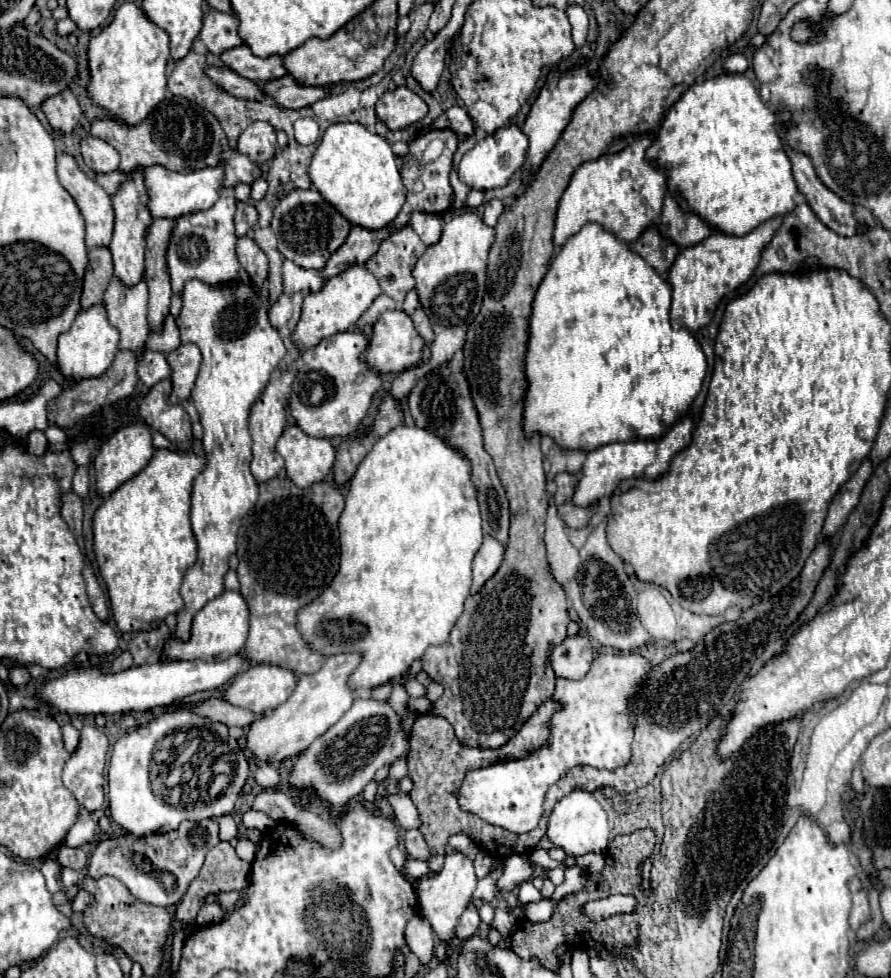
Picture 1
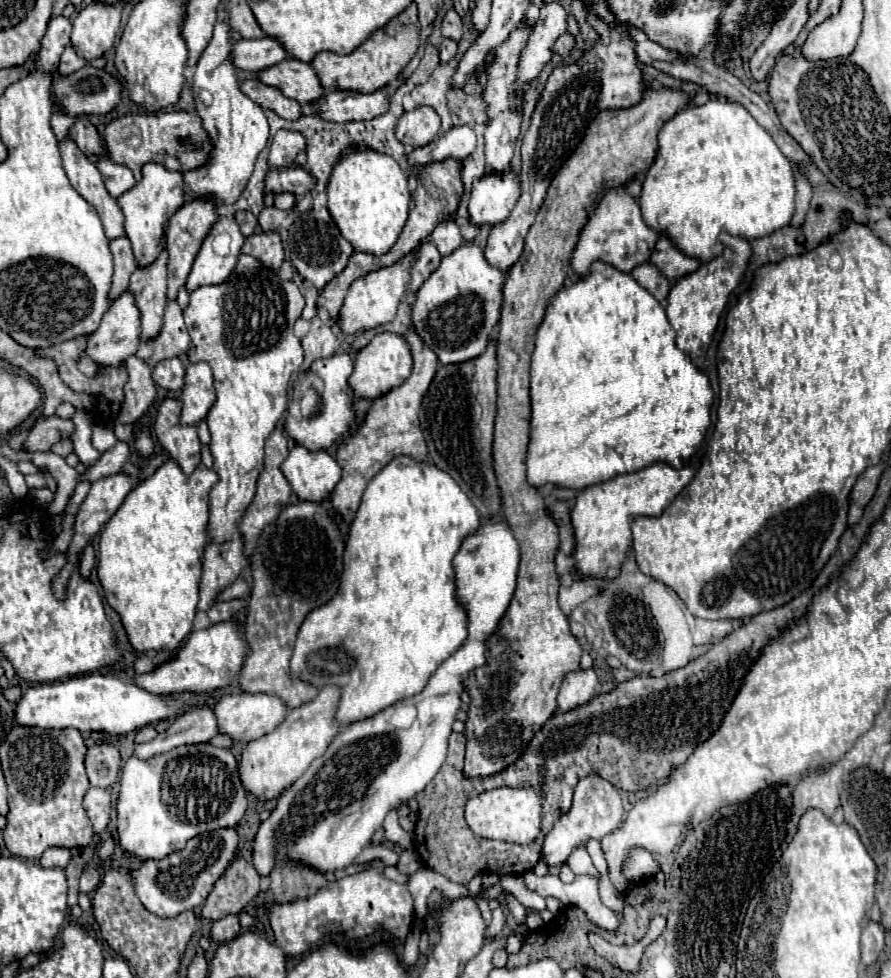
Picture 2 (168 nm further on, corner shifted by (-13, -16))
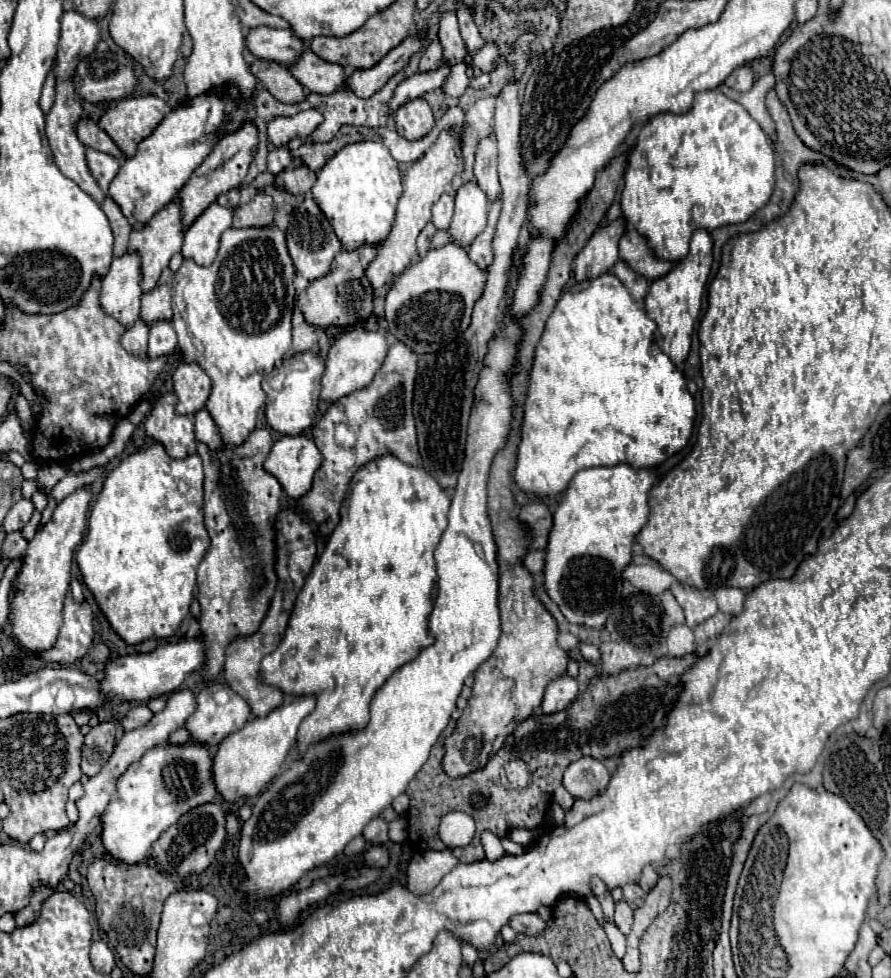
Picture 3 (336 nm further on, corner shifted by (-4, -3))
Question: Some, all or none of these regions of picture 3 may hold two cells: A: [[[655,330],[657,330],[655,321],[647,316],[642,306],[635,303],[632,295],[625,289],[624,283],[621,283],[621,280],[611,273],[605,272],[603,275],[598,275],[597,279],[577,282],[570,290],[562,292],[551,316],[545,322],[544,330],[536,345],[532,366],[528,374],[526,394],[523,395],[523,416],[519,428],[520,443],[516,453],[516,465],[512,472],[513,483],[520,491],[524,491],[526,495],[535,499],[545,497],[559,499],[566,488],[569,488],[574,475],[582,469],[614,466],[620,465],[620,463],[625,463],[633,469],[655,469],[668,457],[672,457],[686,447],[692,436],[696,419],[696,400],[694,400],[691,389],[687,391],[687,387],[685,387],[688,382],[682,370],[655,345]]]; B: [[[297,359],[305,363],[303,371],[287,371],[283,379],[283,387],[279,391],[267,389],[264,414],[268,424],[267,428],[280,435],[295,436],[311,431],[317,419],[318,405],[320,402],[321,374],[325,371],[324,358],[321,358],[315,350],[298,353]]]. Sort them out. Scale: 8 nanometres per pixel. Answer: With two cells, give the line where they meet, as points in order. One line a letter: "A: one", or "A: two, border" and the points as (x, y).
A: one
B: one

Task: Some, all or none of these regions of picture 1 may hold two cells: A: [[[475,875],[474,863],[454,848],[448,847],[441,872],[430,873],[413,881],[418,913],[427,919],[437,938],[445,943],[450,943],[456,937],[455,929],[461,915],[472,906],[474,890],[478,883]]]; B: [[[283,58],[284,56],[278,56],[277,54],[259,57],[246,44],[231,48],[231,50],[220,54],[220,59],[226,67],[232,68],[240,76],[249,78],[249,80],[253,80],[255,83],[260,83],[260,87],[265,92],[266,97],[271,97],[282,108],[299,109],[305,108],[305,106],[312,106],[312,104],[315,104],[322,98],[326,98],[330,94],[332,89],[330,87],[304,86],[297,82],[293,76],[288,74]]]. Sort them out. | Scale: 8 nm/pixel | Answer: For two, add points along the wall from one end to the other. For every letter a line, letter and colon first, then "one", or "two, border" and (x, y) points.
A: one
B: two, border (287, 74), (271, 79), (268, 82), (260, 83)

